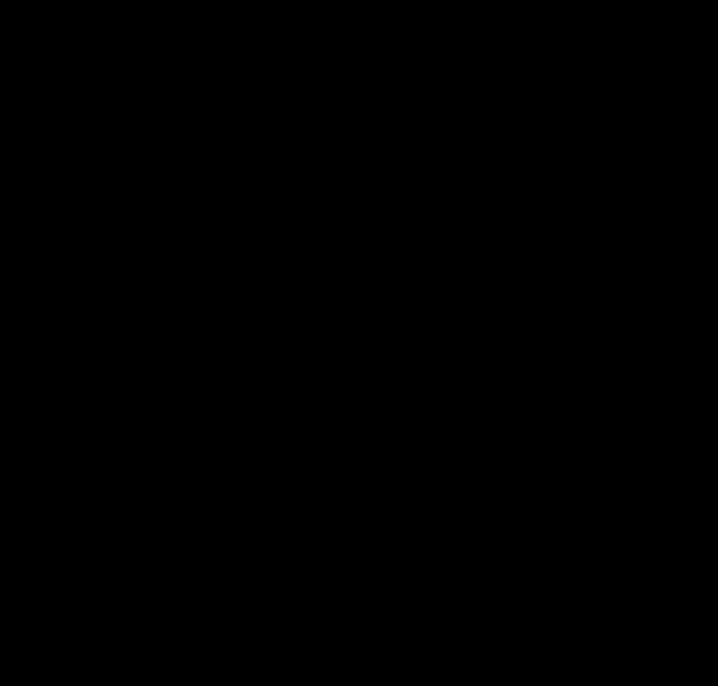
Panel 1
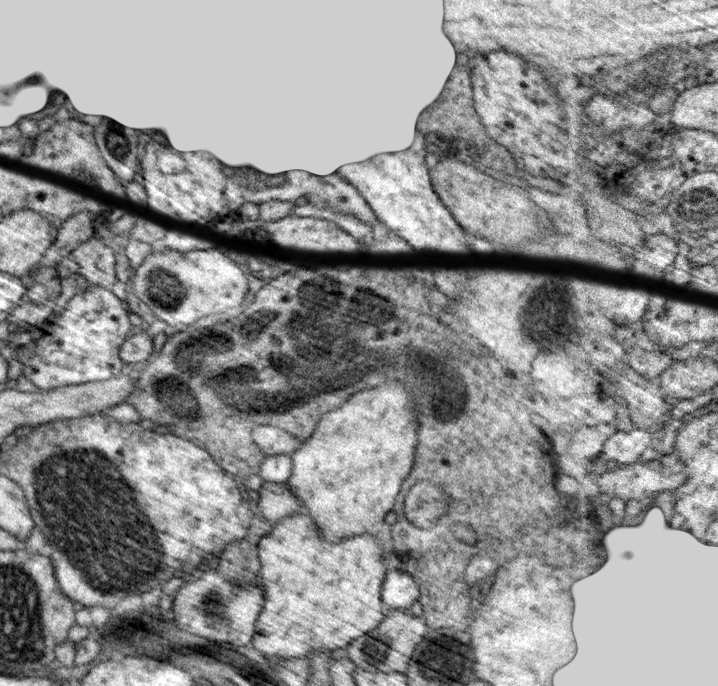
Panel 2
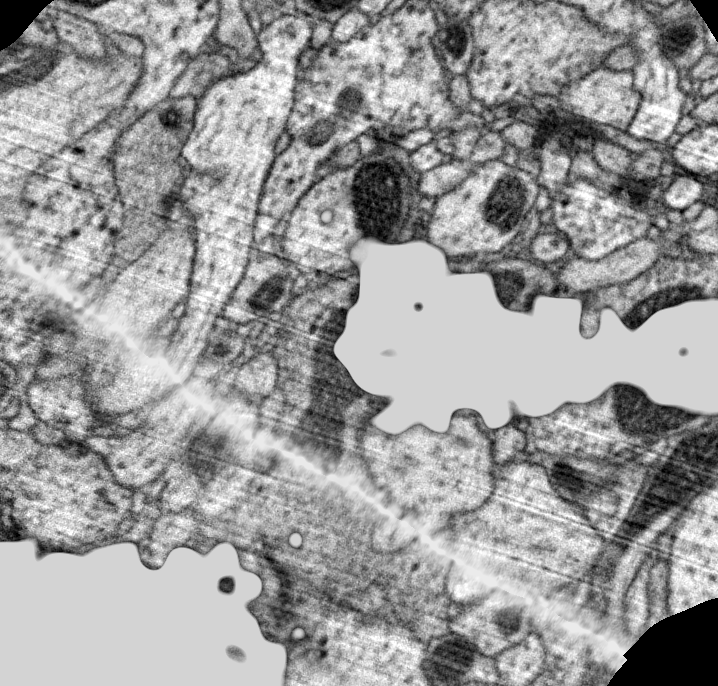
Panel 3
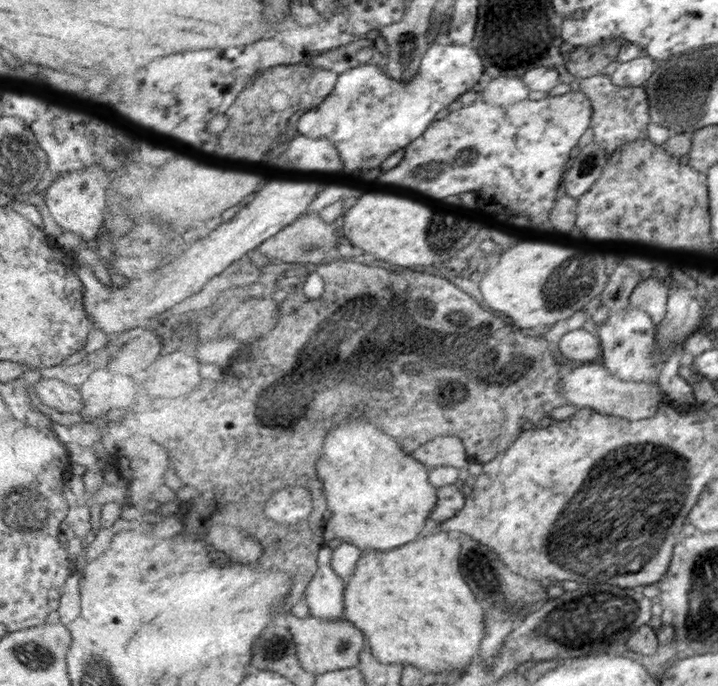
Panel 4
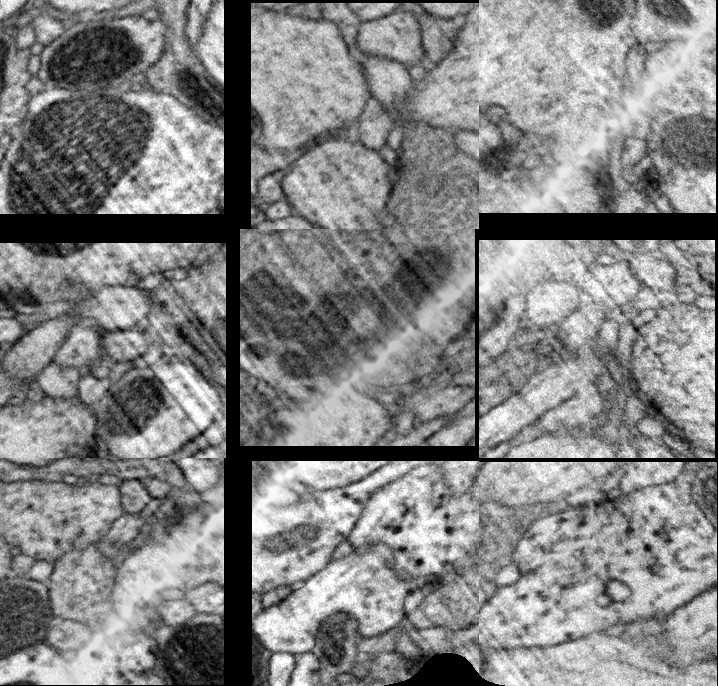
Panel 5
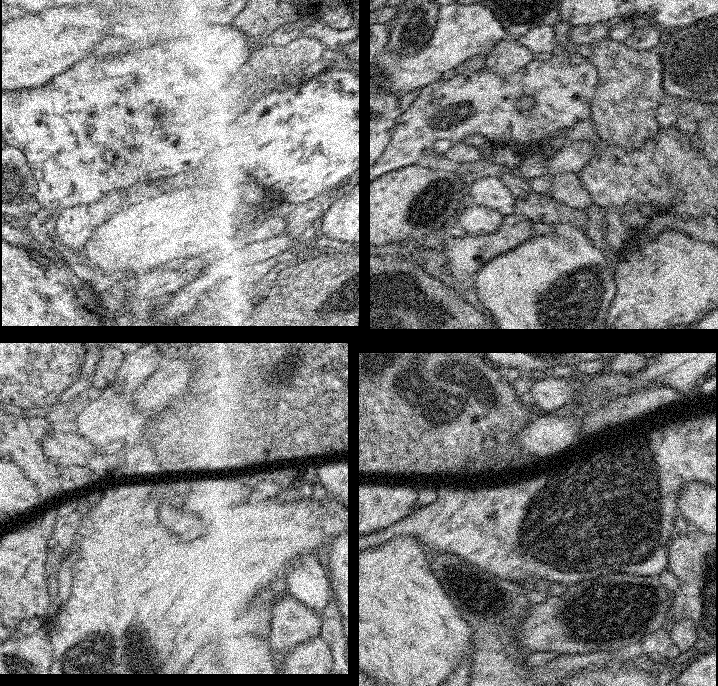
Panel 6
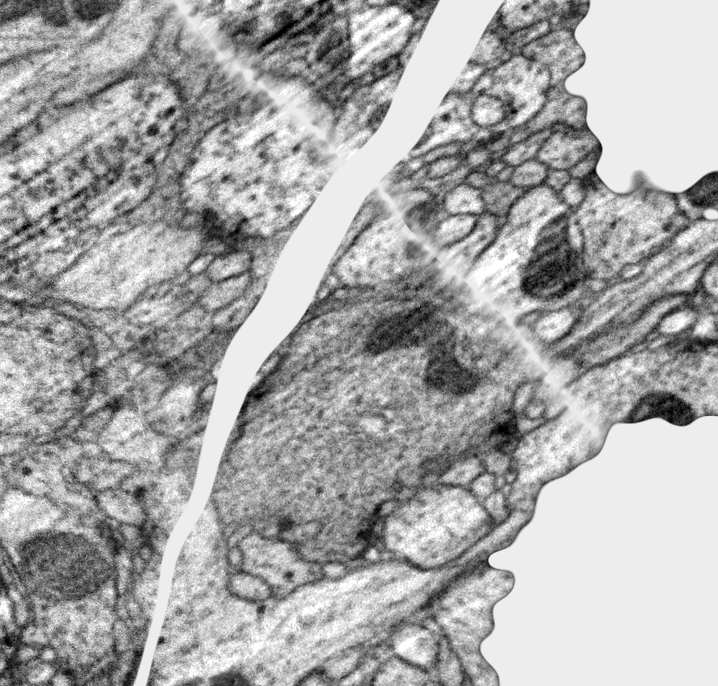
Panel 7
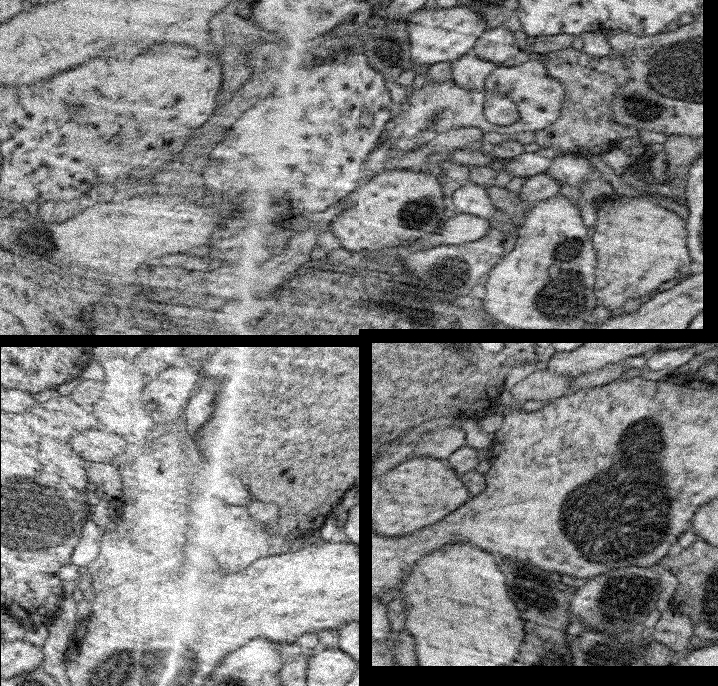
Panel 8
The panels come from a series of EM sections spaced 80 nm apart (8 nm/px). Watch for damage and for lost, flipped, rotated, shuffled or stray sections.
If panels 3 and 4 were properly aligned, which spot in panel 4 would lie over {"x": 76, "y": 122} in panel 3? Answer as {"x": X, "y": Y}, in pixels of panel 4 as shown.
{"x": 226, "y": 35}

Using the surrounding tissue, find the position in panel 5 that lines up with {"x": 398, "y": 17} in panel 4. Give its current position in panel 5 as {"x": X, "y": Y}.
{"x": 343, "y": 680}

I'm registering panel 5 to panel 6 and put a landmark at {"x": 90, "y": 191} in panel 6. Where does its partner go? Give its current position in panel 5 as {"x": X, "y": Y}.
{"x": 645, "y": 496}

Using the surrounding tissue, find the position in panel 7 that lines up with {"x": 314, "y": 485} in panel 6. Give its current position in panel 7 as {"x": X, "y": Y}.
{"x": 385, "y": 556}

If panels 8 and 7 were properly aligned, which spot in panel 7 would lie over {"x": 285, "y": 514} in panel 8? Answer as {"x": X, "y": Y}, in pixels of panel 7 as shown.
{"x": 325, "y": 535}

